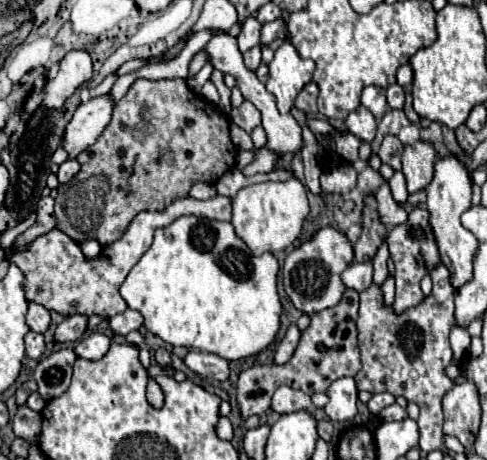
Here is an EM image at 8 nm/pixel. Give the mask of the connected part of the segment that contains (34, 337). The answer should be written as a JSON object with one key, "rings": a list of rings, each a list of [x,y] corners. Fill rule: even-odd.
{"rings":[[[28,331],[26,335],[26,355],[32,357],[32,359],[38,359],[46,349],[46,343],[44,343],[44,337],[40,333],[34,333],[34,331]]]}

